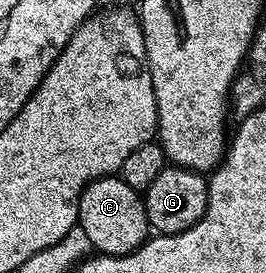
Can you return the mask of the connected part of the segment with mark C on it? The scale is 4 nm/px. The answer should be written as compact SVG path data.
M119 175L91 180L80 196L78 225L86 232L91 247L105 256L125 256L143 246L149 239L150 229L141 193L136 192Z

